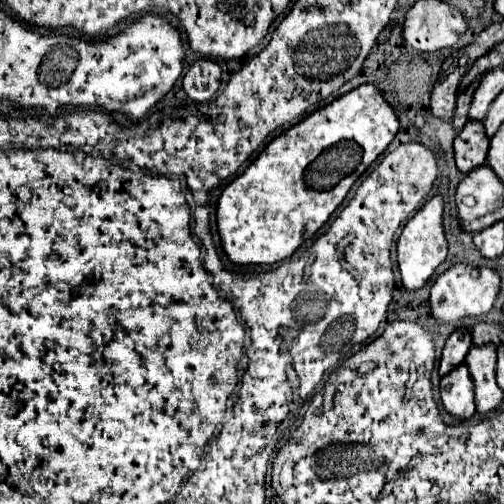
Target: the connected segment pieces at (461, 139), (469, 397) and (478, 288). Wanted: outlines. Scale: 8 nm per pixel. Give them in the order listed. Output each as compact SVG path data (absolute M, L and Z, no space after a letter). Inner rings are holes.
M468 119L468 123L464 125L464 129L458 133L454 141L454 155L456 155L458 169L462 173L468 173L484 165L488 155L488 145L490 139L484 133L484 123Z
M466 363L458 365L452 369L448 375L442 377L440 381L440 395L444 407L456 415L456 417L472 417L476 411L474 403L474 385L472 385L472 375L468 373Z
M464 263L454 265L446 269L442 275L438 275L438 279L430 289L432 315L444 323L458 321L462 317L486 315L494 305L498 291L500 291L500 275L492 267L474 267Z

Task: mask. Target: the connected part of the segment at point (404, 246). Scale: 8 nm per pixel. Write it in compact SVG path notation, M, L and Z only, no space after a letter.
M434 195L430 201L424 203L424 207L406 223L406 227L400 233L398 239L398 269L402 275L402 283L408 291L422 289L434 269L446 259L448 253L448 241L442 225L442 213L444 213L444 201L440 195Z

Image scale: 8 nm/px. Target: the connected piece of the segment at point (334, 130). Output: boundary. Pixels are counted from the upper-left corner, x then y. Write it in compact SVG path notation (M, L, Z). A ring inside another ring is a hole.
M360 85L278 135L220 195L216 211L218 233L228 259L236 265L256 265L290 257L330 219L354 181L386 151L398 129L400 123L394 119L394 109L382 91L376 85Z

